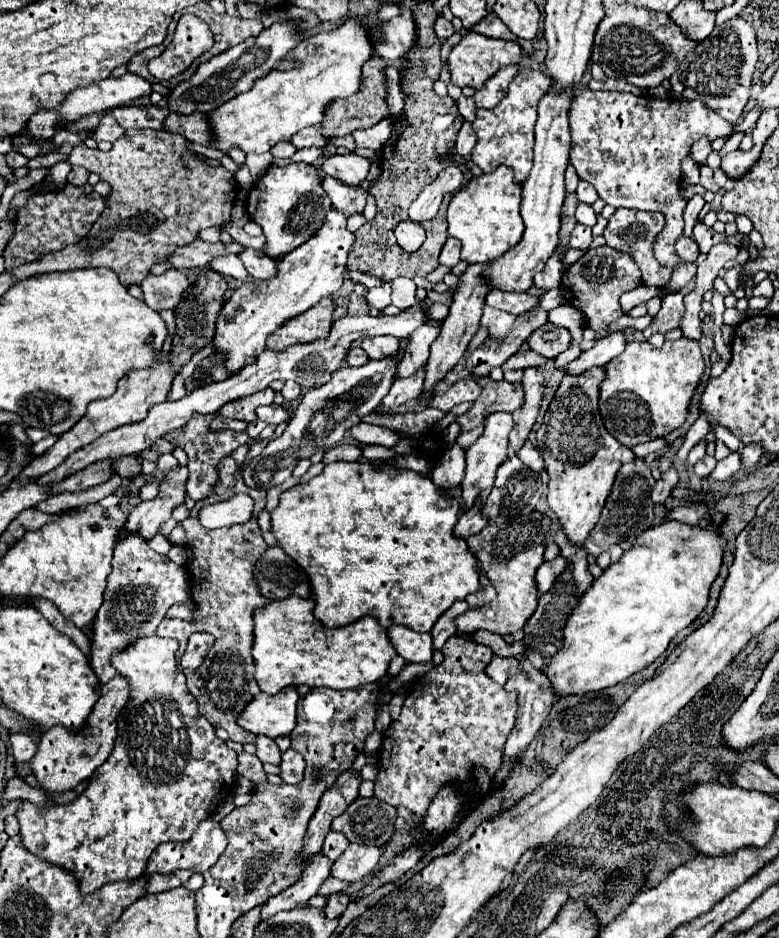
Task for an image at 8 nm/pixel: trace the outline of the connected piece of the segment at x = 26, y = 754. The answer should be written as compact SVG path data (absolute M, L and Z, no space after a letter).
M26 733L12 735L12 737L10 737L10 743L12 743L12 749L14 749L14 759L16 759L16 763L30 761L32 755L36 753L36 743L34 743Z

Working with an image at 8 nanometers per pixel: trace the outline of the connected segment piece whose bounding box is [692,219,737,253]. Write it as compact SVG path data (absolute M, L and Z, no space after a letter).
M700 219L696 221L692 233L694 233L694 241L698 243L698 247L700 247L702 253L708 253L708 251L710 251L714 245L718 245L718 243L726 243L737 247L737 235L727 236L725 234L716 233L712 227L706 227Z

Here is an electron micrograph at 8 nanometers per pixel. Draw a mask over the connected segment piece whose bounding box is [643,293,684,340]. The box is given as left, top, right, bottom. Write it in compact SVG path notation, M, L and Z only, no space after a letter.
M668 293L662 299L662 309L643 331L647 340L654 333L668 333L678 327L680 319L684 315L684 301L682 299L684 299L684 293Z

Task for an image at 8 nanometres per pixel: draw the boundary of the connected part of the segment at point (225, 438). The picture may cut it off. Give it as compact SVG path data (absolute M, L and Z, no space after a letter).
M200 415L200 417L192 417L192 421L188 421L188 425L176 429L174 433L168 433L166 435L166 441L170 441L172 445L178 445L186 451L188 455L188 483L186 483L186 491L188 491L188 497L194 499L194 501L202 501L206 497L210 497L210 493L214 493L216 485L218 485L218 465L222 463L224 457L230 457L236 447L244 445L248 441L248 433L242 431L242 433L236 433L236 431L230 431L230 429L224 429L224 431L212 431L210 429L210 423L212 423L214 415Z

